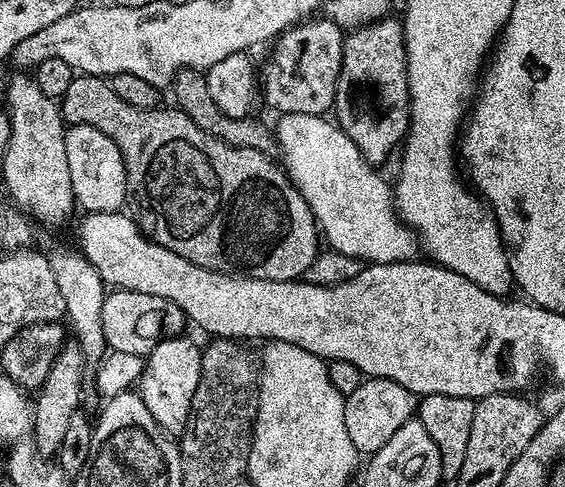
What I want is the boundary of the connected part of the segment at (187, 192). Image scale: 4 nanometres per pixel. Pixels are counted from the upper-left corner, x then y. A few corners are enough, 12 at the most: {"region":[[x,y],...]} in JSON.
{"region":[[74,75],[141,233],[207,270],[299,280],[317,219],[284,167]]}

